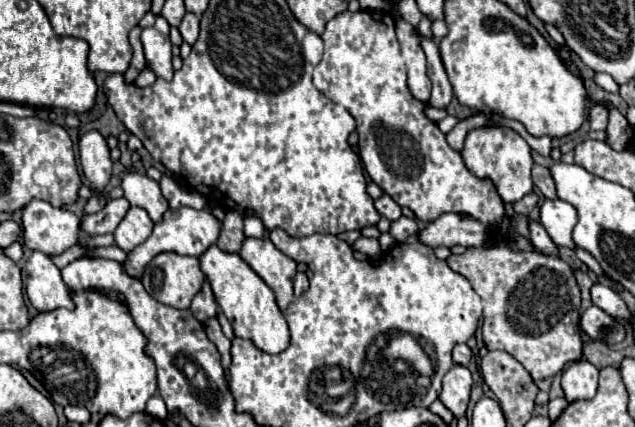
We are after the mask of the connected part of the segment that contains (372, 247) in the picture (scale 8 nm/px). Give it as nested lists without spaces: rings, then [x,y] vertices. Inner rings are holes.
[[[361,236],[361,238],[353,244],[353,248],[359,250],[361,254],[365,254],[369,260],[381,256],[381,246],[379,246],[379,240],[377,240],[377,238],[365,238],[365,236]]]

